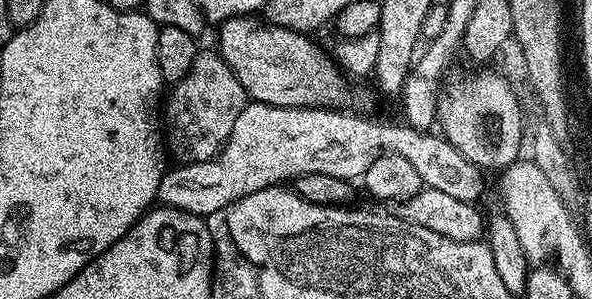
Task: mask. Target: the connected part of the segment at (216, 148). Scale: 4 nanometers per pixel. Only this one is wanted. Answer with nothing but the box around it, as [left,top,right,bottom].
[165,52,248,163]

